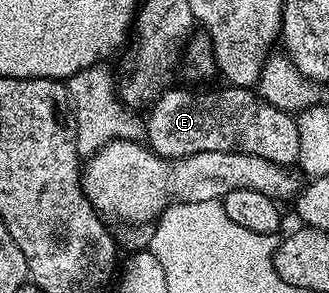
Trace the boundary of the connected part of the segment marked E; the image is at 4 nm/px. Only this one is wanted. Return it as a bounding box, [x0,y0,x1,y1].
[143,87,299,165]

